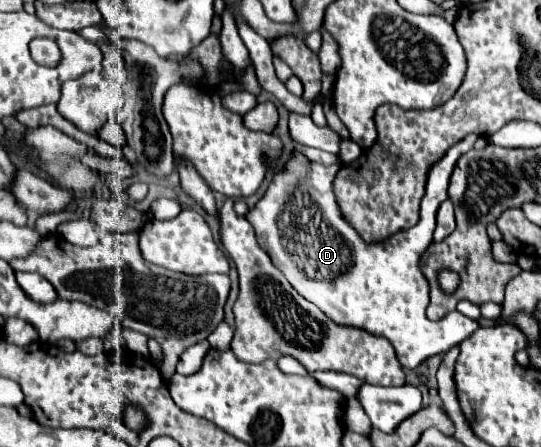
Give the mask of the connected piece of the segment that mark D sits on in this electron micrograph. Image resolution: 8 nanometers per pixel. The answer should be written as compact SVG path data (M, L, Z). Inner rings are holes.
M467 135L461 143L455 143L441 161L429 167L419 223L385 241L363 243L361 235L337 207L333 179L341 169L341 163L325 167L305 159L301 153L293 153L287 167L273 177L265 197L247 213L247 221L253 225L259 245L267 251L273 265L301 297L317 305L335 323L385 337L395 347L401 367L415 369L425 359L447 353L479 329L477 321L459 311L451 311L437 323L429 321L425 315L429 285L419 269L419 259L433 241L435 213L449 197L447 185L453 167L463 153L473 149L477 139L479 135ZM285 213L287 219L283 219Z

